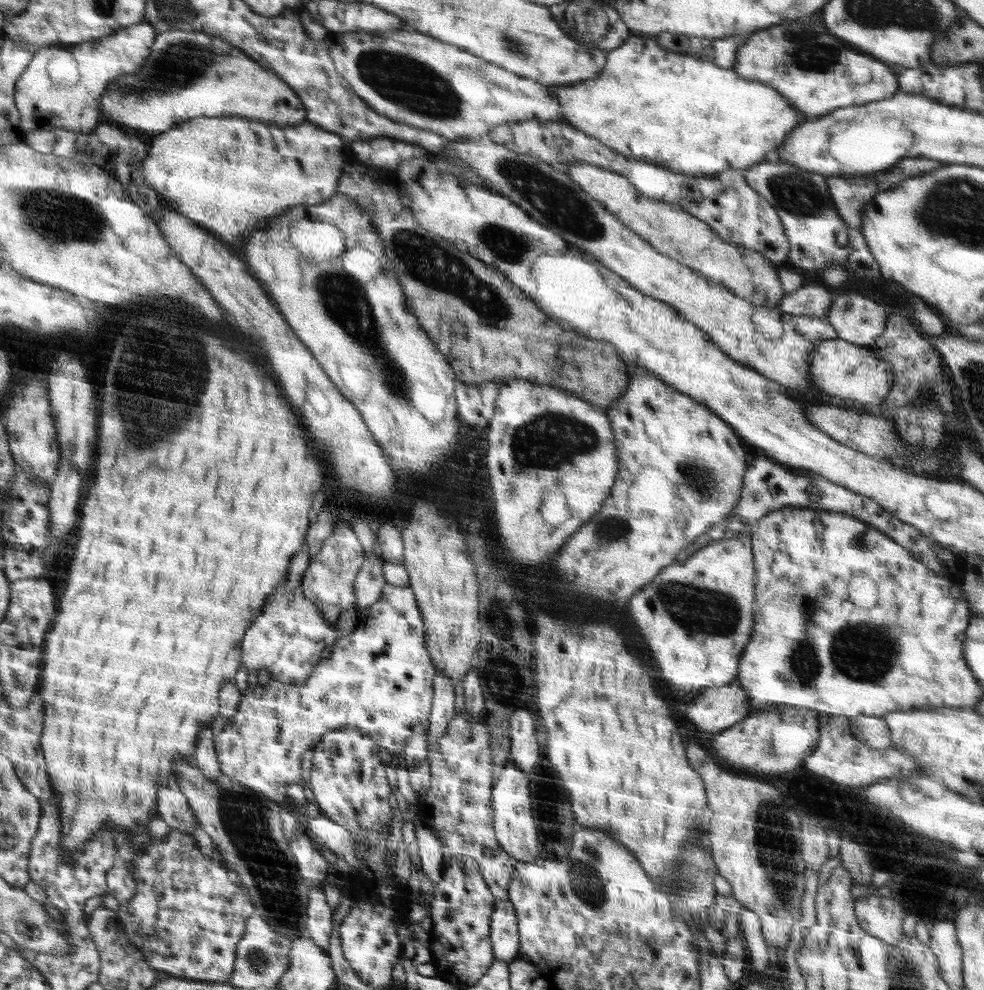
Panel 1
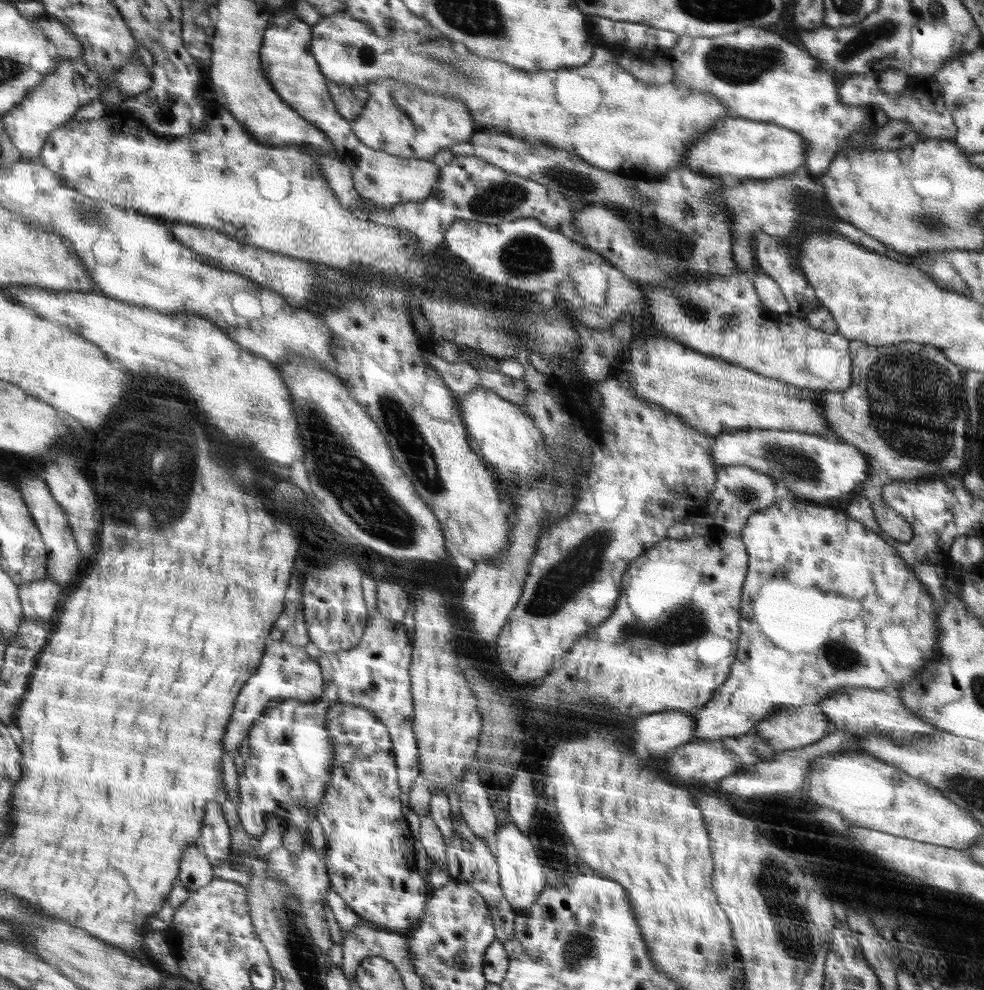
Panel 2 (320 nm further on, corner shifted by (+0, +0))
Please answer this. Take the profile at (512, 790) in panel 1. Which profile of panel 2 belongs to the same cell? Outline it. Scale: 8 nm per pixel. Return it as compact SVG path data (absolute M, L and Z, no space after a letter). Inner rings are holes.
M511 817L506 824L496 830L494 835L494 851L497 856L498 868L500 869L500 883L504 890L505 899L513 905L516 912L527 912L537 902L539 895L544 890L544 872L542 864L538 860L536 850L532 848L526 834L518 829Z

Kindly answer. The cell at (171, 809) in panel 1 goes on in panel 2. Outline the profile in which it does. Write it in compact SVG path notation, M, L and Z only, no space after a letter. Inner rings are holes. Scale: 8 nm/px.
M200 843L193 844L185 848L181 861L178 880L190 894L196 890L201 890L208 886L215 875L212 874L212 864L209 863L209 857L205 851L200 849Z

